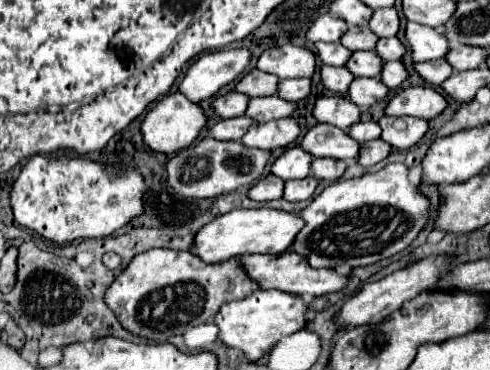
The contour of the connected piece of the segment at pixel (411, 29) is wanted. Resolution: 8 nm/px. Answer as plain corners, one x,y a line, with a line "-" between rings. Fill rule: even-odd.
408,22
406,26
406,40
412,48
414,62
426,62
426,60
438,60
448,54
448,38
434,28
420,26
416,22

